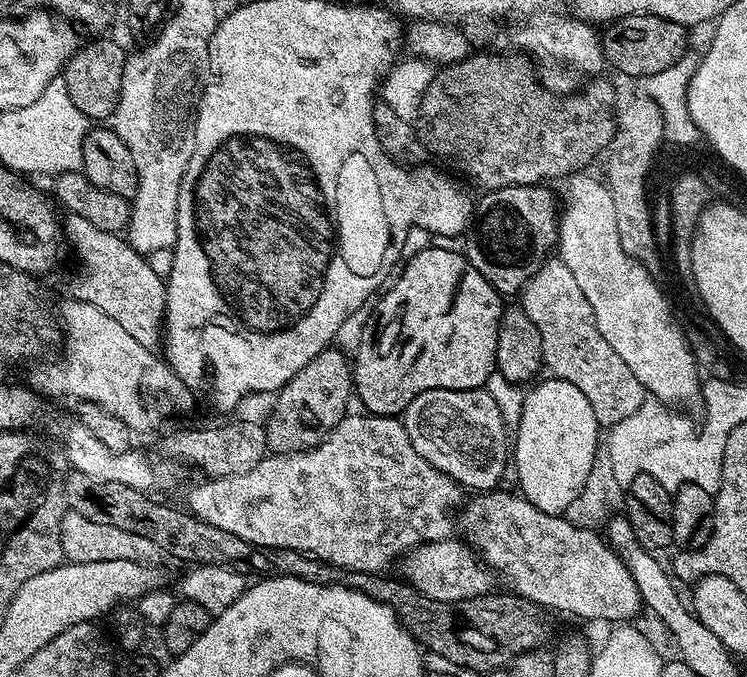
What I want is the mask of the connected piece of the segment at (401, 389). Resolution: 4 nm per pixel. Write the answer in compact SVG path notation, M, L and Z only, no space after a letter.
M429 246L420 253L410 258L409 264L402 270L401 277L396 283L386 288L386 291L379 297L376 308L370 314L365 322L364 328L358 332L359 344L354 348L356 360L354 356L354 367L352 370L352 378L354 381L354 392L364 403L363 411L373 416L394 416L399 417L403 413L404 408L418 394L422 394L431 388L445 388L446 390L470 390L471 388L484 388L488 380L492 377L492 373L496 371L496 347L498 346L498 326L500 319L505 310L501 293L497 292L495 286L486 278L482 278L482 274L478 274L478 270L474 270L474 266L459 251L451 252L448 248L436 248Z

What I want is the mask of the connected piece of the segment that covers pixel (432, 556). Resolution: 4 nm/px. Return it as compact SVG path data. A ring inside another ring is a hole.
M456 538L435 540L429 544L419 544L412 549L402 560L403 579L422 594L426 594L426 598L434 598L447 604L456 604L459 600L484 596L487 592L493 591L494 576L488 565L467 543L457 540Z

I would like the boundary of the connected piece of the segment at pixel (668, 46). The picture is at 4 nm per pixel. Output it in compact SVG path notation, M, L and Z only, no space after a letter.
M650 14L624 16L620 20L613 20L603 29L602 43L604 59L620 72L628 76L645 78L667 70L678 62L689 51L689 29L678 22L670 22L666 18L658 18Z

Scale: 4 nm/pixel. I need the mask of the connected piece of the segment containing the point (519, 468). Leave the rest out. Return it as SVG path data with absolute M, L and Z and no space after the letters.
M547 379L533 383L524 393L522 422L514 437L514 468L516 464L516 480L524 497L538 510L559 516L590 475L595 450L602 444L602 425L594 418L594 406L574 382Z

